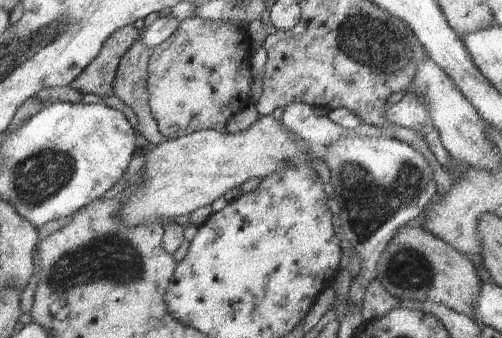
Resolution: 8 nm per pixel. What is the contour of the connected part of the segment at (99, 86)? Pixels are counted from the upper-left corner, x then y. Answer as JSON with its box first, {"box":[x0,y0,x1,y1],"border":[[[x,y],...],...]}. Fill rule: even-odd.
{"box":[69,25,143,101],"border":[[[129,25],[119,29],[100,50],[100,55],[70,84],[69,87],[81,91],[83,94],[94,94],[102,101],[109,96],[115,96],[114,82],[118,75],[122,58],[125,53],[133,46],[135,41],[142,38],[143,30],[135,28],[134,25]]]}

